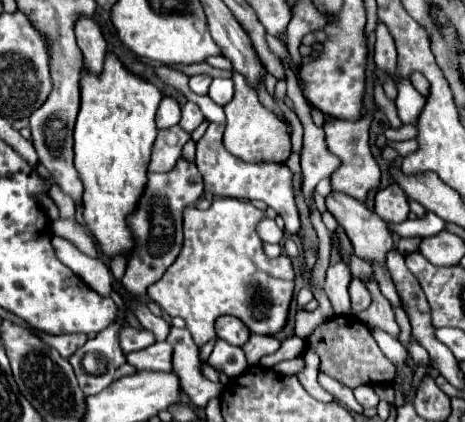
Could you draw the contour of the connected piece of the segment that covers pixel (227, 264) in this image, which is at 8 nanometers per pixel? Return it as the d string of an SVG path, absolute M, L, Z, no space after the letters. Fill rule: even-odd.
M216 198L208 210L188 206L184 210L184 244L176 262L164 272L164 276L148 288L150 300L154 300L168 316L180 316L186 320L194 342L204 346L216 338L214 322L224 314L240 318L250 332L256 334L278 334L288 322L288 308L294 292L294 268L286 254L268 258L262 252L262 240L256 234L258 220L264 218L264 210L254 208L250 202L236 198Z

